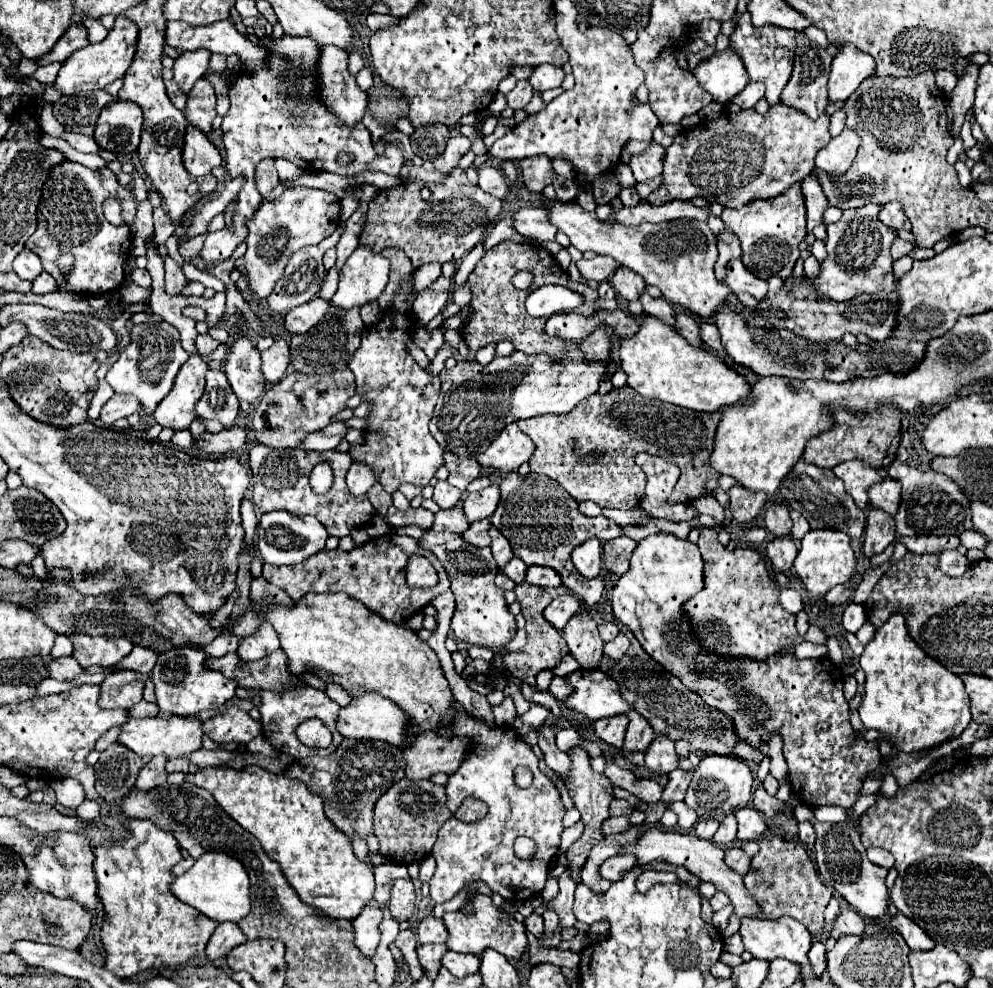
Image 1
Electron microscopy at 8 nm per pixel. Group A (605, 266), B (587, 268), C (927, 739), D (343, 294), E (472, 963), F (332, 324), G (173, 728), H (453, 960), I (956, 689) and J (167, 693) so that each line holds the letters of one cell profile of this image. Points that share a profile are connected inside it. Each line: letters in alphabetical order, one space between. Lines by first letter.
A B
C I
D
E H
F
G
J

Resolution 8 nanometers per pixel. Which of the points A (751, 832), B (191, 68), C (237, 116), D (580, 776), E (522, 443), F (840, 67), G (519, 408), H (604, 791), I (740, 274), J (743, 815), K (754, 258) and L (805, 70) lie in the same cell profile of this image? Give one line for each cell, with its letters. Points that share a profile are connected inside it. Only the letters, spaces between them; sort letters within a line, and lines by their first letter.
A J
B
C
D H
E
F
G
I
K
L

